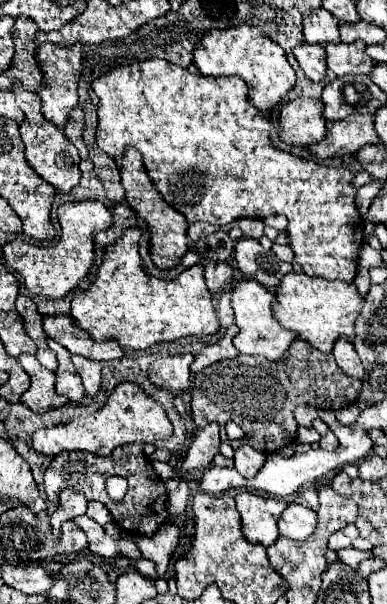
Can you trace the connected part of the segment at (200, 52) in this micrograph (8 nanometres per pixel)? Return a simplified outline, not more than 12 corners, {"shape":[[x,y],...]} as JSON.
{"shape":[[248,25],[206,31],[194,65],[240,75],[272,111],[296,83],[280,45]]}

